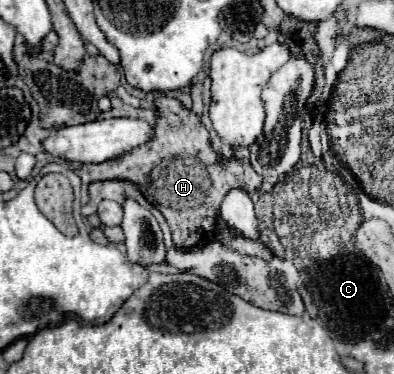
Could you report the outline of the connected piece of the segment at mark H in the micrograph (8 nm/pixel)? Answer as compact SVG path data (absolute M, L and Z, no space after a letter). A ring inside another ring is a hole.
M160 96L158 98L158 122L156 122L156 132L154 138L136 148L136 152L128 152L128 156L120 156L116 160L108 160L104 164L82 164L82 168L78 168L78 176L82 178L82 200L88 200L88 184L92 182L100 182L100 180L128 180L132 184L136 184L140 188L140 192L144 194L144 198L150 204L156 204L156 208L162 212L162 216L166 218L170 230L172 230L172 240L174 246L178 250L192 250L198 246L208 244L214 234L216 234L216 218L220 214L220 204L226 198L226 194L232 188L242 188L248 194L260 190L262 186L262 176L254 172L254 168L250 166L248 160L238 160L234 162L220 156L212 144L210 144L210 134L206 130L206 126L200 122L200 118L192 112L182 108L182 104L174 98L166 98Z

